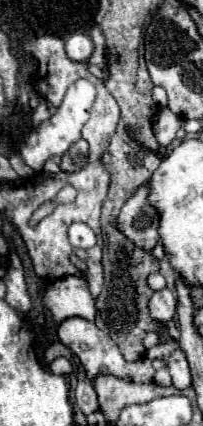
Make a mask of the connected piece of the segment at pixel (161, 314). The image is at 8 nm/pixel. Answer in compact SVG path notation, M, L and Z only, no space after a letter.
M163 288L159 292L155 292L149 300L149 312L153 316L153 320L159 326L167 326L167 322L171 322L175 318L177 312L177 300L175 300L175 292L169 288Z

